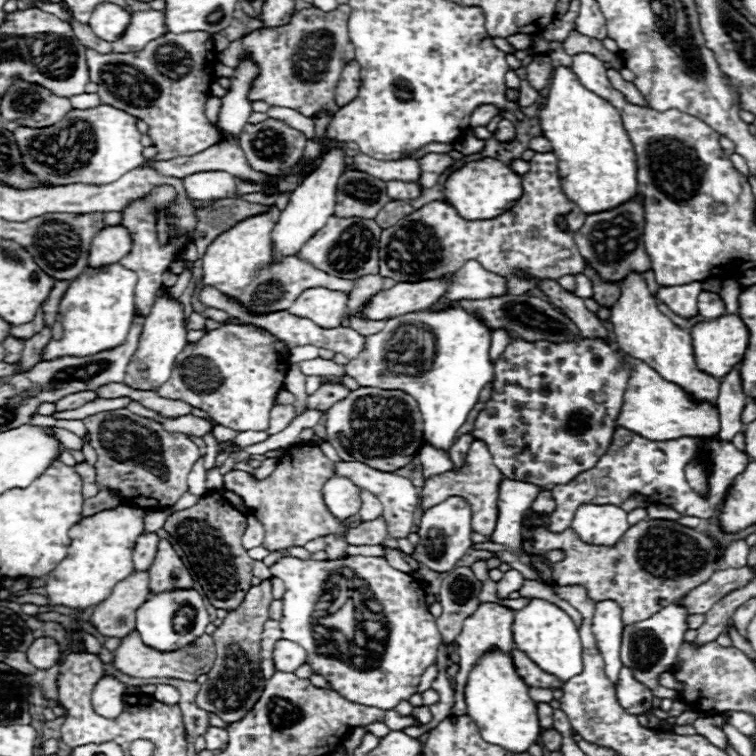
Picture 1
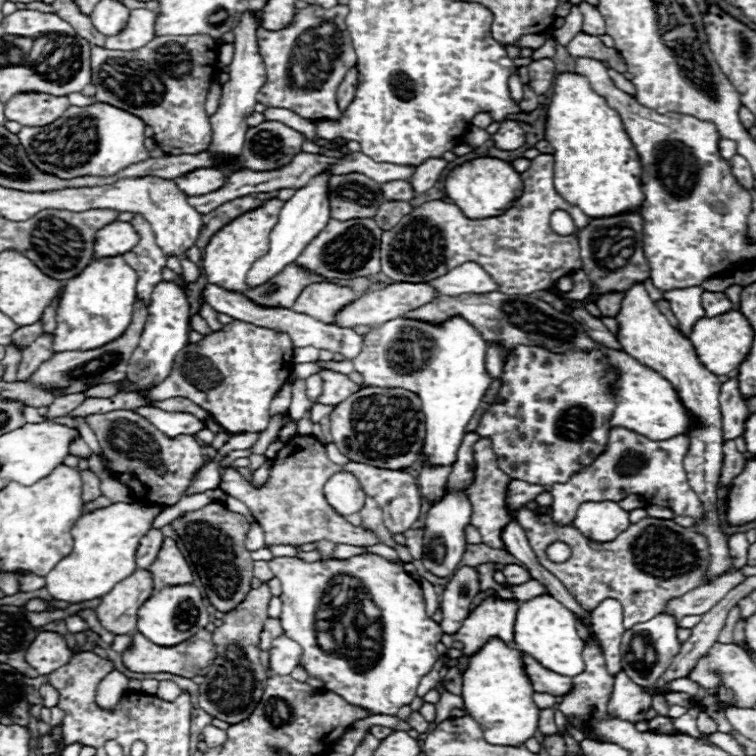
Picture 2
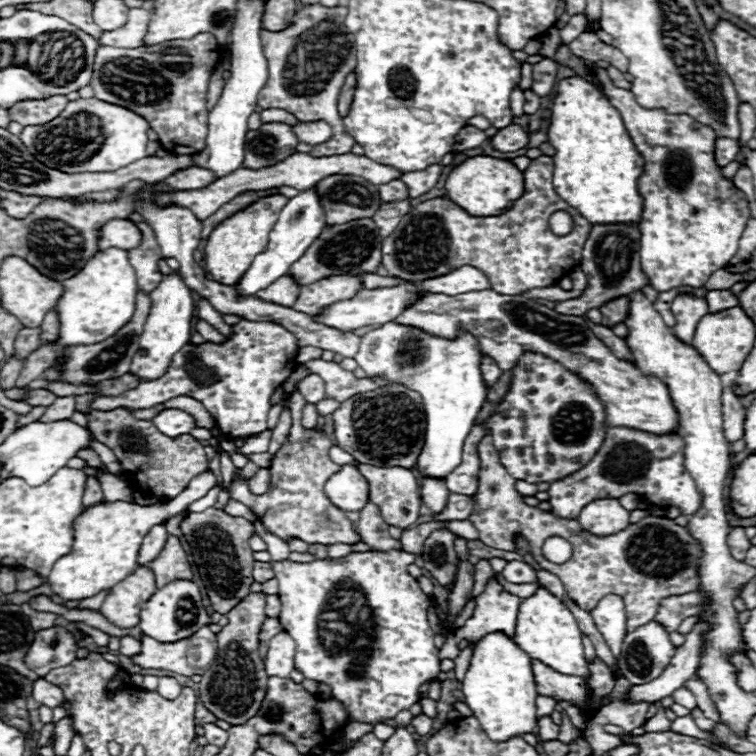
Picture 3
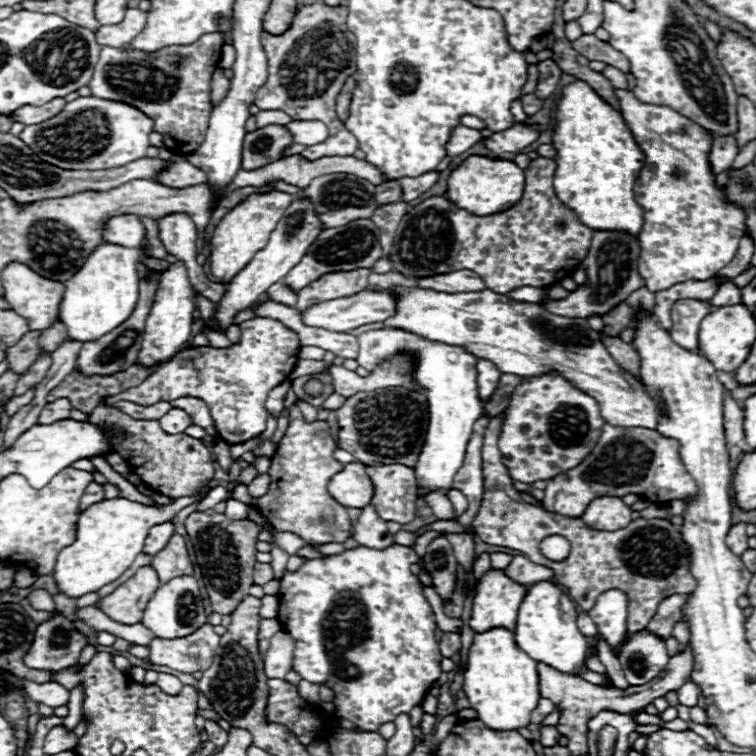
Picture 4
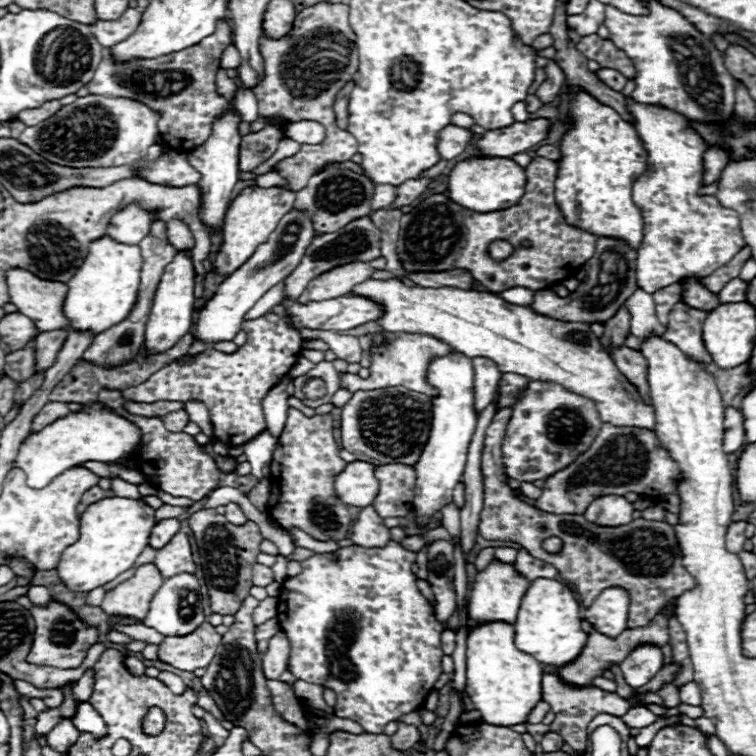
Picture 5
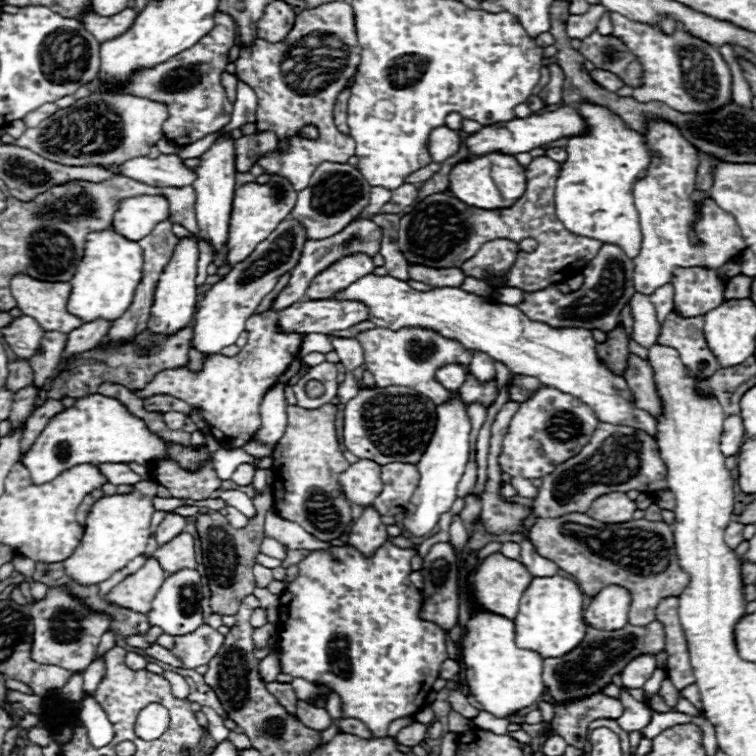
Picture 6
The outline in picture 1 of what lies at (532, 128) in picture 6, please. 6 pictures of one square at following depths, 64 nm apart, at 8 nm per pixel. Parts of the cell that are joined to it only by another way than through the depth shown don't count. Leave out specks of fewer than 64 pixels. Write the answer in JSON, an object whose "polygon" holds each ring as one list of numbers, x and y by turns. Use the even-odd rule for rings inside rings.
{"polygon":[[500,120,498,128,496,128,496,132,494,132,494,138,496,138,496,140,510,140,510,138,514,136,514,132,516,132,516,128,514,128,512,122]]}

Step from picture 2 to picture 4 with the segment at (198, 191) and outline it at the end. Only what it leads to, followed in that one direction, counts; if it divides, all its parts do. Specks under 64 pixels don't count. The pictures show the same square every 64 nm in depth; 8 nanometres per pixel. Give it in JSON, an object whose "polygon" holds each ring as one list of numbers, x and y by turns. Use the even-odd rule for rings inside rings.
{"polygon":[[172,156,174,164,158,176,158,182,170,188,190,188,190,186,200,186,206,184,206,172,200,168,194,168,186,158,182,156]]}

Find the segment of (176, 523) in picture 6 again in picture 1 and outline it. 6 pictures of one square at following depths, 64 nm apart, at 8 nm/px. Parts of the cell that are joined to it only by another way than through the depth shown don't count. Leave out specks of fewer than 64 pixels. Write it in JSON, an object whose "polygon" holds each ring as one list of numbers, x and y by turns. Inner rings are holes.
{"polygon":[[142,534,138,536,134,550,132,550,132,562,136,572,146,572,150,564,154,562,158,550,158,536,156,534]]}

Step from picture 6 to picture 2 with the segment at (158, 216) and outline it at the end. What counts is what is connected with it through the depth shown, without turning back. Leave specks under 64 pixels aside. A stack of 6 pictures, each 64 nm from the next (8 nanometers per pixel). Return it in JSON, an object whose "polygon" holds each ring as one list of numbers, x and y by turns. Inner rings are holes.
{"polygon":[[112,222,98,232,94,240,94,260,122,256,130,252,138,242,138,234,128,222]]}

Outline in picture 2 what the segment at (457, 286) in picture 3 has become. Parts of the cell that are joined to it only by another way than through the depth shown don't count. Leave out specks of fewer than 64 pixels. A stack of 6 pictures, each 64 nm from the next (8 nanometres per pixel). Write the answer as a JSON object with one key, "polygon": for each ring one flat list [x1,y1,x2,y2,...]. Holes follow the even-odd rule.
{"polygon":[[466,262,460,268,450,270,446,276,432,280,430,284,434,284,440,294,452,298,460,294,488,294,498,290,498,284,492,280,492,276,474,262]]}

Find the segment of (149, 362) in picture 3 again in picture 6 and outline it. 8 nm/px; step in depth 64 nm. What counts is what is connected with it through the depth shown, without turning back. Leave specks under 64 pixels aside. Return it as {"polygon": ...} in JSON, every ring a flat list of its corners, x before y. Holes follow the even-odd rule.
{"polygon":[[192,236,190,240,180,240,176,244,174,258,170,258,170,264,166,264,154,292,152,312,148,320,148,330,154,334,174,334,186,326,192,324,196,314,196,262,198,262,198,244]]}

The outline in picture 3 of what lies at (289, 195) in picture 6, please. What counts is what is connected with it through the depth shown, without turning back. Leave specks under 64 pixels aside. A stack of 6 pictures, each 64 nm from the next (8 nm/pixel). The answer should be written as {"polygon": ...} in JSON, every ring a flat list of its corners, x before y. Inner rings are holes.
{"polygon":[[282,194,266,196,258,200,258,204,252,204,250,208,244,208,244,212,238,212,238,216,230,216,230,220,224,220,214,228,210,234,210,240,204,248,204,270,212,276,214,282,236,286,242,278,242,274,250,268,256,254,262,254,268,246,268,234,274,228,280,210,286,206,288,198]]}

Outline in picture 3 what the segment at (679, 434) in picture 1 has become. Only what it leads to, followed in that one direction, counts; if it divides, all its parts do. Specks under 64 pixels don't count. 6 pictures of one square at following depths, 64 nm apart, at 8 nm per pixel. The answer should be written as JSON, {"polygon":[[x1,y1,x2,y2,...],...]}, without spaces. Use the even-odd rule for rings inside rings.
{"polygon":[[482,290,458,296,428,292,422,300,418,300,418,304,414,304,414,308,402,312,396,322,416,326,444,338,456,336,456,328,464,326,478,338,482,352,492,356,502,370,510,370,524,350,550,356,594,384,598,398,606,404,608,426,626,426,656,436,668,436,678,426,678,412,672,404,668,386,656,376,642,374,634,362,616,358,614,352,586,328,586,322,580,316,558,314,556,310,524,296,506,296,494,290]]}

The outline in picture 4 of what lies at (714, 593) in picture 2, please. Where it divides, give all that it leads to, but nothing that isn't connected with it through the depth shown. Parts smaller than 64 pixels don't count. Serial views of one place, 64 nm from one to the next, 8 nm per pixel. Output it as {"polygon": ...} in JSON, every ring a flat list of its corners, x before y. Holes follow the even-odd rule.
{"polygon":[[670,596,670,598,662,600,662,604,658,606,658,612,656,612,654,620,650,620,648,628,652,632,658,632,664,638,670,638,674,624,682,620,682,606,688,602,688,598,690,596]]}

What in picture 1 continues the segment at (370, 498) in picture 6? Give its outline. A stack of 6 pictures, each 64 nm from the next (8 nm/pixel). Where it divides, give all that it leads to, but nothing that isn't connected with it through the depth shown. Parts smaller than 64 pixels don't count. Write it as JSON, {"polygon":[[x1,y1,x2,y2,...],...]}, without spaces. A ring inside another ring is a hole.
{"polygon":[[332,476,324,484,322,496,324,496,324,504,330,510,330,514,342,522,348,520,350,516,356,516,360,510,360,504,362,504,358,486,340,476]]}

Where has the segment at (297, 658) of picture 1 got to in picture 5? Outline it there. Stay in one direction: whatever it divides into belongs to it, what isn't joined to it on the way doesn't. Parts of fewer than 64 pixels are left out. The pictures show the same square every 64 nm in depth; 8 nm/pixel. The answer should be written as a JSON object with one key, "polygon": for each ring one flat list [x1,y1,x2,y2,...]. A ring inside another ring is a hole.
{"polygon":[[278,632,270,638,268,650,262,654,262,670,268,680,278,680,288,670,290,642,284,632]]}

